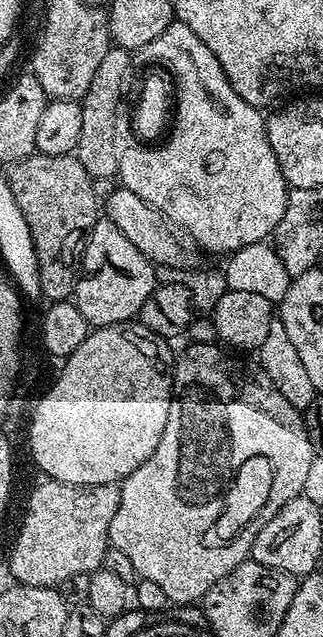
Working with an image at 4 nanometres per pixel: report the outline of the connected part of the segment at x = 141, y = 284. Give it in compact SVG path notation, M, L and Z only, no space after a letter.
M99 220L89 231L79 258L79 270L85 275L76 279L71 298L93 328L120 326L128 323L128 318L136 319L157 285L153 263L108 220Z

